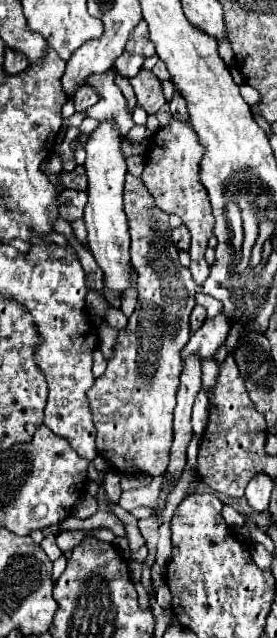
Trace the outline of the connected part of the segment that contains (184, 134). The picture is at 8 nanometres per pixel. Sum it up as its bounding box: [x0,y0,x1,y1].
[142,117,214,285]

